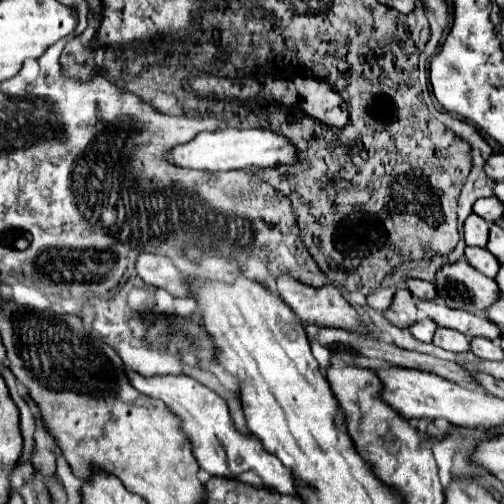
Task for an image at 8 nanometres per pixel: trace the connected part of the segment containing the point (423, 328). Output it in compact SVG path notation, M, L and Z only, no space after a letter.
M422 318L422 320L418 320L418 322L410 328L410 332L412 332L418 340L422 340L422 342L432 342L436 328L438 328L436 322L432 322L430 318Z

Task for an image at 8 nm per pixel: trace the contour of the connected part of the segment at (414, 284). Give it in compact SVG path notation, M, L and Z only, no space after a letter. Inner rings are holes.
M408 280L406 284L408 284L410 292L412 292L416 298L420 298L420 300L428 300L428 302L430 302L430 300L436 300L436 296L438 296L434 282L424 282L424 280Z

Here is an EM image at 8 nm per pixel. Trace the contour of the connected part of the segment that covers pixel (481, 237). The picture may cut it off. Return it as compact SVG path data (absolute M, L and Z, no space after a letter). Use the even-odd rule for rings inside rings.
M472 214L464 222L464 238L468 246L486 246L488 242L488 222L478 214Z

